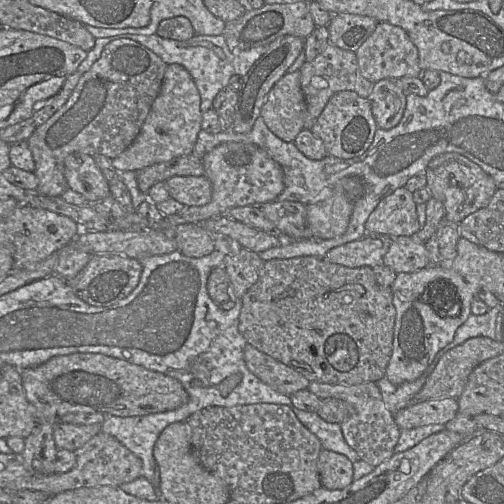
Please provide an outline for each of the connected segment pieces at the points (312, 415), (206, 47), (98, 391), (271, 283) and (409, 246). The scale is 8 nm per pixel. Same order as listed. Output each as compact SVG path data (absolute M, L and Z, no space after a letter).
M295 407L297 419L321 441L323 448L345 455L352 463L360 460L358 454L346 442L341 425L328 423L317 413Z
M122 34L119 37L97 38L94 47L87 52L87 57L79 65L77 71L81 74L86 73L100 58L104 47L117 38L126 38L138 42L151 50L167 65L178 64L183 66L193 78L198 89L202 112L211 108L213 99L220 90L228 86L232 75L237 74L241 77L246 75L252 65L267 51L267 46L254 47L248 50L230 50L223 34L218 36L194 35L192 38L183 41L161 38L156 34Z
M74 353L55 356L43 364L20 370L22 385L27 400L32 405L38 426L25 438L25 447L20 454L29 474L51 475L55 473L54 465L57 447L53 438L54 428L61 418L70 413L101 413L118 417L143 416L174 410L188 402L189 395L180 381L163 373L148 370L140 365L102 354Z
M298 256L265 261L257 282L241 297L239 332L249 345L290 366L310 382L351 386L386 377L396 309L391 288L380 285L371 267L349 268L324 257Z
M414 236L393 238L384 256L383 265L396 273L416 272L430 266L425 243Z

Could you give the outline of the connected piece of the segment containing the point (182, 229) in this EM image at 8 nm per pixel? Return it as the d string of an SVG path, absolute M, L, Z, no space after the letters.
M200 223L180 225L171 233L177 249L188 257L203 257L209 255L214 249L214 237Z

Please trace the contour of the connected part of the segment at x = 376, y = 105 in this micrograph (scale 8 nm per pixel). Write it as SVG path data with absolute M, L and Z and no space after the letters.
M399 78L375 82L368 99L378 127L388 130L400 122L406 107L406 95Z

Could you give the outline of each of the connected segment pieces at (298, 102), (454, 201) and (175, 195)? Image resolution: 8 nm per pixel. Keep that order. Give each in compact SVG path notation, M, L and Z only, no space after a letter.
M299 70L287 72L275 83L260 110L268 129L286 142L293 142L304 129L305 113Z
M444 153L434 157L425 170L426 188L431 197L439 200L445 209L445 219L460 223L468 215L485 207L499 186L479 165L458 153Z
M173 176L165 181L170 198L185 207L203 206L212 198L212 185L205 176Z

